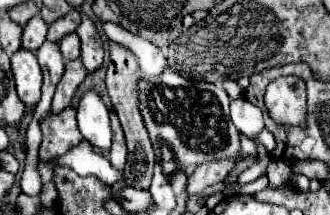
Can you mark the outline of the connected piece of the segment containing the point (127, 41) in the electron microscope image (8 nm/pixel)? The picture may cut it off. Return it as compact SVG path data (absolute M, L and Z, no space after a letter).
M104 23L104 33L108 35L110 41L114 41L134 53L142 73L158 75L164 71L164 67L166 67L164 53L156 45L146 41L144 37L138 37L138 35L130 33L128 29L122 29L120 25L114 25L114 23Z

